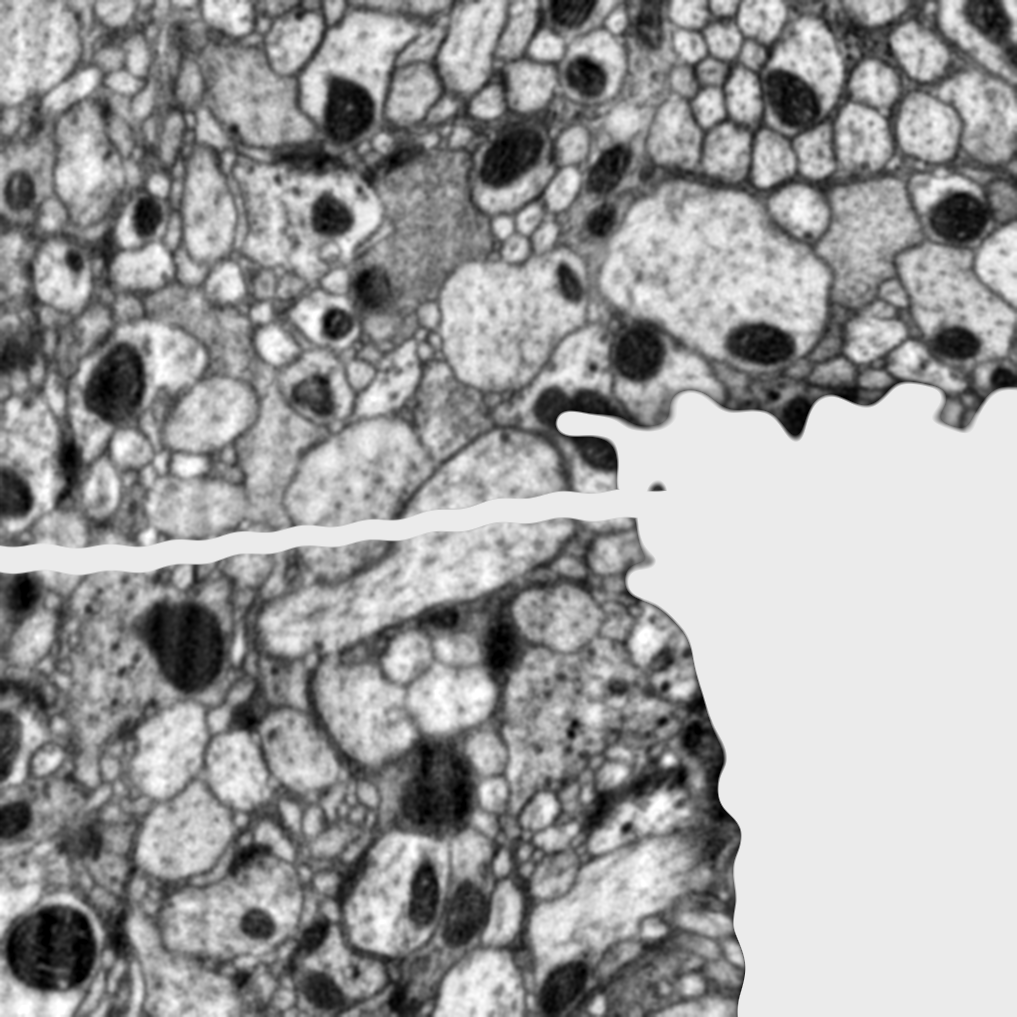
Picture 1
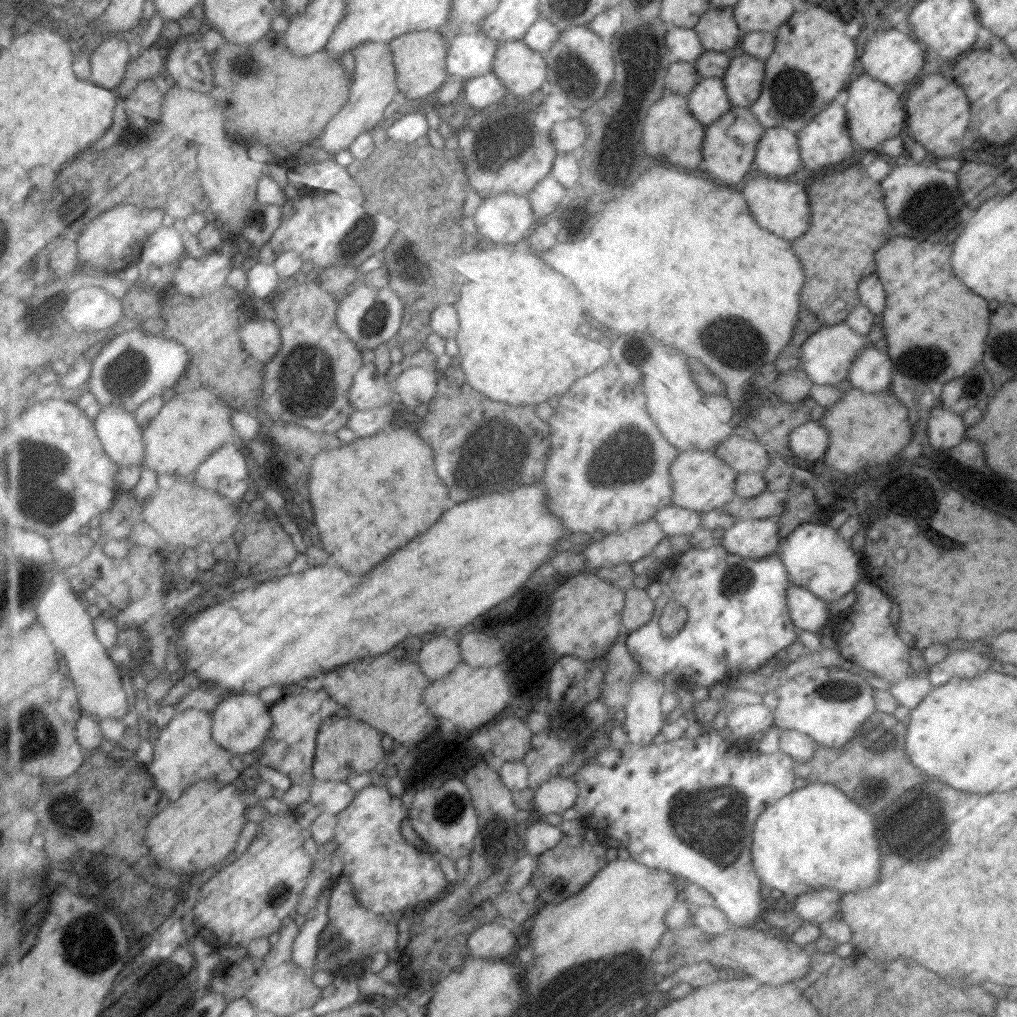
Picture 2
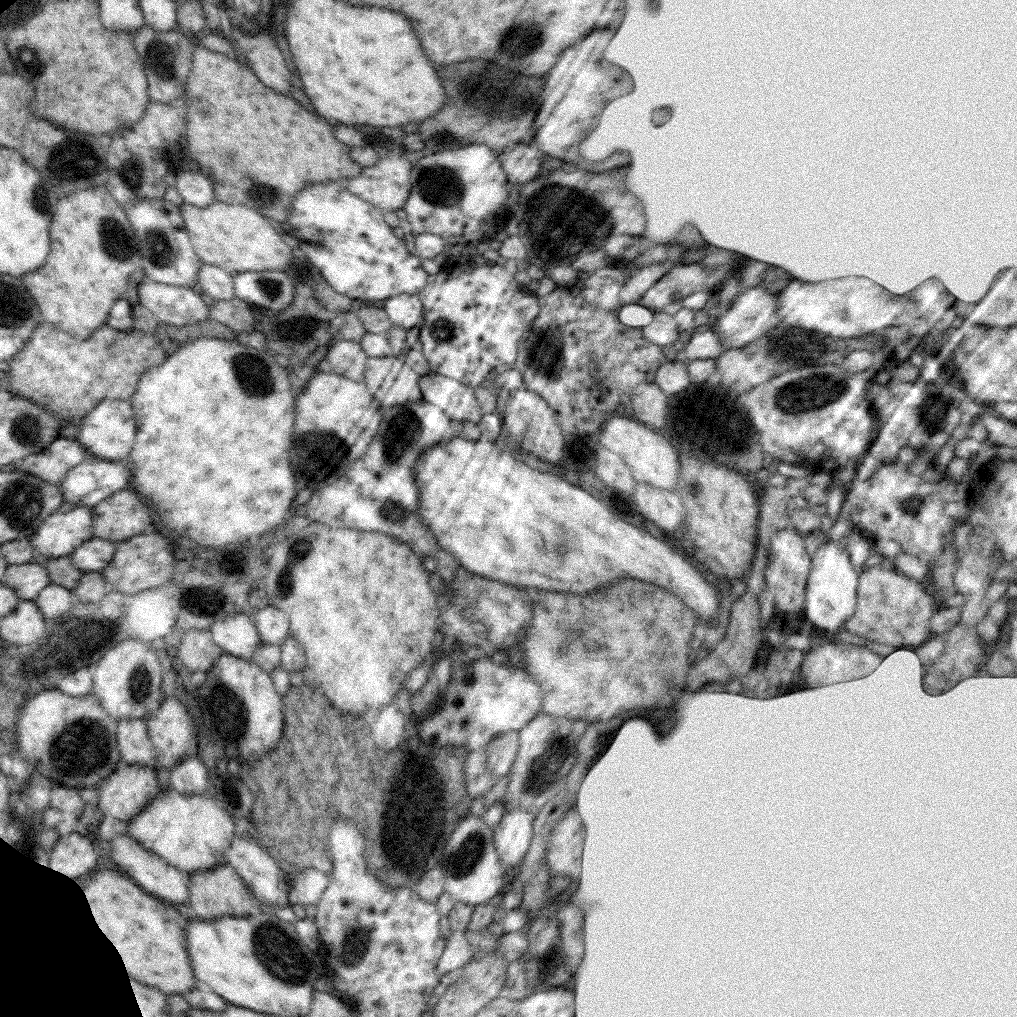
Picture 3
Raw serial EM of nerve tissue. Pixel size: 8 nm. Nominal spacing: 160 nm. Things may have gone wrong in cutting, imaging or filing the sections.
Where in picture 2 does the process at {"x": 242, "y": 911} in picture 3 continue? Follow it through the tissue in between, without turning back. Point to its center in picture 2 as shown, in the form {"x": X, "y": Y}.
{"x": 421, "y": 57}

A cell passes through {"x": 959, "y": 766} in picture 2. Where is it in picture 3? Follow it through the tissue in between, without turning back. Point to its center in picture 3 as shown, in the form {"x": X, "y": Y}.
{"x": 359, "y": 69}

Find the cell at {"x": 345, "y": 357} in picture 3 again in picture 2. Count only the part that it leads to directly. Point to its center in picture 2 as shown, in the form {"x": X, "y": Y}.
{"x": 746, "y": 456}

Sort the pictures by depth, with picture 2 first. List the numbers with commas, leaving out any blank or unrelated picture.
2, 1, 3

